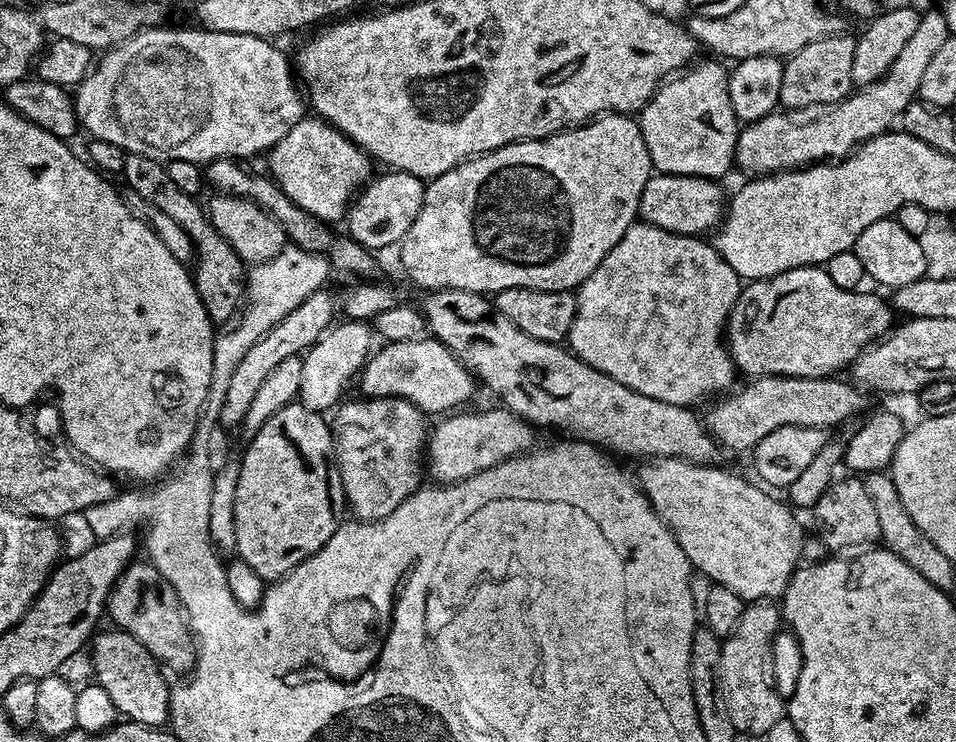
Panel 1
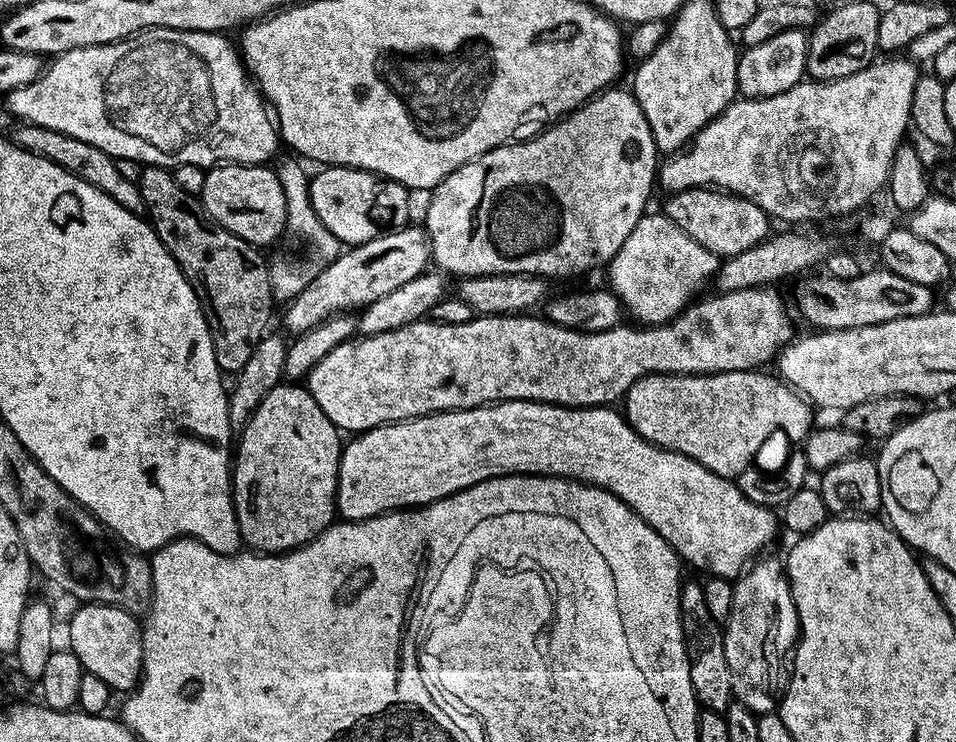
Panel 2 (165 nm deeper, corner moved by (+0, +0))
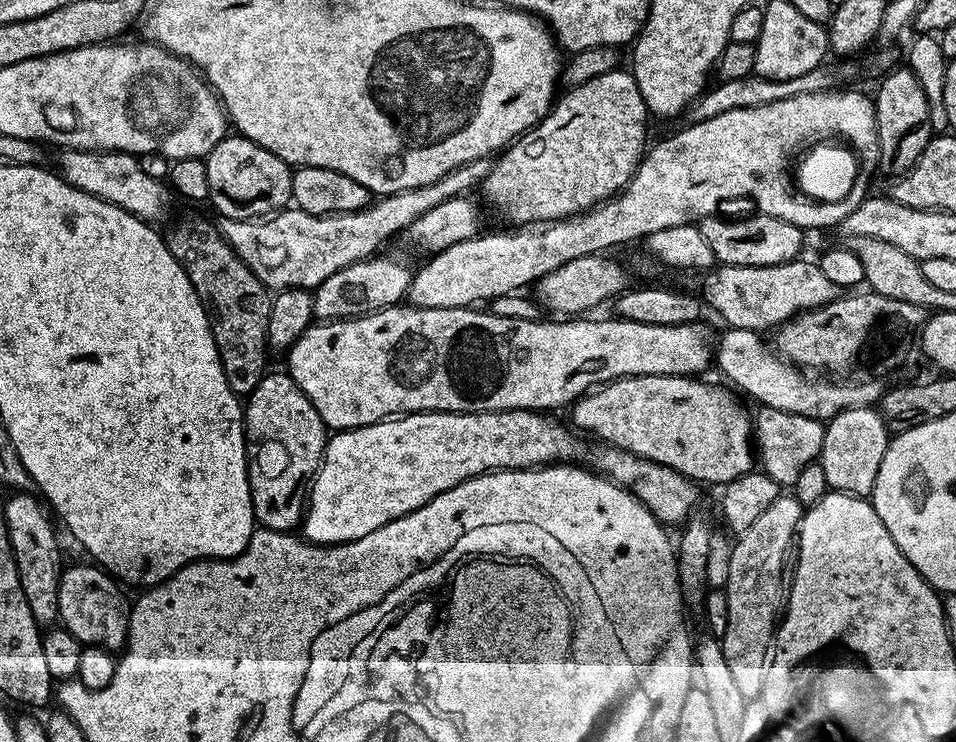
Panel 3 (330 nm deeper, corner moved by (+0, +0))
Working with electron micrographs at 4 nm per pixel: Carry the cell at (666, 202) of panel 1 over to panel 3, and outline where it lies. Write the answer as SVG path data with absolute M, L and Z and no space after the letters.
M719 214L704 217L698 224L702 238L706 238L710 250L716 255L720 264L733 264L734 266L774 266L784 264L787 260L795 260L801 255L800 247L804 244L805 229L794 226L790 222L782 222L782 218L753 214L740 219L729 219Z

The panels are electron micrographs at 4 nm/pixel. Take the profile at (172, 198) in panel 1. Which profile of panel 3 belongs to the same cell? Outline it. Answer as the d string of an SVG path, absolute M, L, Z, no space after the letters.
M188 216L181 224L176 224L172 228L172 233L167 233L166 243L170 254L186 270L198 298L204 304L204 309L208 311L208 321L212 327L212 337L218 350L218 358L222 362L222 370L226 374L226 382L230 382L230 390L234 390L241 398L249 396L258 386L258 382L266 375L264 363L270 357L268 346L268 323L270 322L270 306L272 296L269 289L265 288L260 279L238 258L238 254L233 250L228 241L221 234L219 227L215 223L203 220L200 216Z

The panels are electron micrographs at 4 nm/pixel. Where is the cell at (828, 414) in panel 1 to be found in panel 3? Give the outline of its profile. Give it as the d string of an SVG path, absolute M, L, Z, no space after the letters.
M623 376L621 380L611 380L571 405L571 423L597 441L615 444L630 454L673 468L693 482L705 480L708 484L726 485L734 478L753 471L754 420L736 405L731 396L733 393L727 387L703 384L700 380L703 379L691 376Z

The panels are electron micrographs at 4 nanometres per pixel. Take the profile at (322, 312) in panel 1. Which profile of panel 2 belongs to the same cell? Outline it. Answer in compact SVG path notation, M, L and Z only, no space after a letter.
M412 227L399 228L365 244L353 244L341 251L335 260L329 260L310 286L306 286L306 290L302 290L302 294L295 296L285 307L288 309L284 312L283 331L299 334L326 322L331 316L363 309L364 305L378 302L378 298L390 294L390 290L406 286L410 278L422 275L430 264L428 237L423 227Z

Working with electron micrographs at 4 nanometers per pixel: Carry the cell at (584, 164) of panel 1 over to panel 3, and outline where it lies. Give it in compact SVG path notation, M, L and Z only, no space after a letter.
M615 70L610 73L601 74L596 78L591 78L585 84L576 87L569 87L568 93L561 95L555 101L554 107L549 111L548 115L540 121L534 128L529 128L523 136L519 137L515 142L508 145L495 157L494 163L489 167L487 176L482 181L482 189L484 188L484 196L496 208L504 211L504 216L516 226L525 224L539 224L550 220L565 220L567 216L576 216L580 212L586 212L590 208L596 207L598 204L604 203L605 200L616 195L617 192L626 188L632 176L636 172L636 167L646 151L646 143L644 144L644 135L648 132L648 120L650 121L650 113L646 102L642 98L642 90L638 90L638 82L632 77L631 71Z

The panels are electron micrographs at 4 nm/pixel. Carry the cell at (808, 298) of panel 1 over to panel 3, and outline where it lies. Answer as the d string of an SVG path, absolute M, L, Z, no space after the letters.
M397 306L395 308L383 308L377 312L371 312L365 316L354 316L351 320L329 320L327 322L313 323L311 328L307 328L300 337L298 342L294 342L294 346L288 349L286 359L286 371L297 386L302 390L302 394L306 394L306 398L310 398L310 402L314 406L314 410L318 410L318 414L323 418L325 425L332 430L347 430L350 428L365 428L368 424L377 424L379 420L387 420L405 414L414 412L507 412L510 408L526 408L529 410L556 410L552 408L560 408L571 406L576 403L582 396L587 396L589 392L600 387L601 384L608 384L611 380L621 380L623 376L691 376L695 377L697 374L704 374L704 372L714 360L714 336L708 333L708 328L704 322L697 322L694 324L683 324L682 326L650 326L646 322L634 322L633 320L621 320L619 318L611 318L612 320L588 320L592 318L541 318L534 321L526 321L518 317L496 317L495 314L489 310L483 312L476 312L480 310L473 310L471 307L466 308L414 308L411 306Z

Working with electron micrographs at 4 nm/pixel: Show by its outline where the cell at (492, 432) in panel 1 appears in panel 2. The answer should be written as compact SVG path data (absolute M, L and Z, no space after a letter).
M505 400L495 404L486 404L482 408L459 408L457 412L433 412L431 416L414 416L411 420L402 420L391 424L382 424L379 428L372 428L351 437L352 440L343 445L340 453L340 477L336 487L336 510L341 521L369 520L375 516L382 516L386 512L418 508L432 504L455 492L466 490L478 482L492 480L496 476L558 476L565 480L579 480L581 484L590 484L593 488L601 488L614 494L630 510L634 510L641 518L657 532L657 534L676 552L685 565L693 564L698 571L708 576L721 576L724 580L732 580L740 575L765 551L764 547L776 536L778 516L773 509L758 506L742 494L735 479L719 476L706 466L694 462L694 458L686 458L680 452L671 452L669 448L659 448L649 440L642 439L623 415L615 407L597 406L595 408L565 408L554 404L542 404L535 400Z

